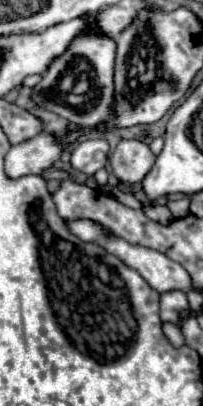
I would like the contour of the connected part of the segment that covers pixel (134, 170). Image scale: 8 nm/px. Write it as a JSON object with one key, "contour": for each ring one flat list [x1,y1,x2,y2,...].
{"contour":[[122,140,110,152,112,170,122,184,142,182,146,172,150,172,150,168,154,166,154,160,156,156,150,152,148,144,140,140]]}

